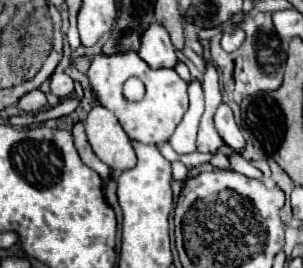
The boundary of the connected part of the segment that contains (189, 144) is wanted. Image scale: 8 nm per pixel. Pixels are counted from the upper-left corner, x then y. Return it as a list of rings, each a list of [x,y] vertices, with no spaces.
[[[193,78],[189,82],[189,110],[187,114],[183,116],[181,124],[177,126],[175,134],[171,136],[173,140],[173,146],[179,154],[183,152],[193,152],[195,150],[195,138],[197,138],[197,126],[199,126],[199,120],[201,120],[201,114],[203,114],[203,88],[201,88],[201,82],[197,78]]]

